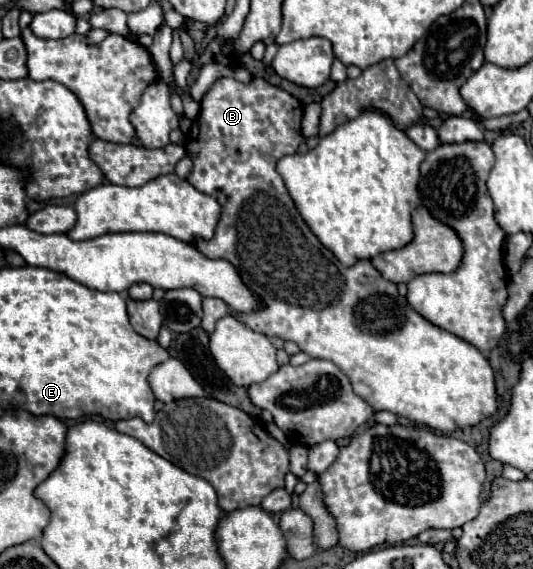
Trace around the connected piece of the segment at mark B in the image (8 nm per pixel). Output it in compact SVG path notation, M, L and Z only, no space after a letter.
M221 77L205 93L201 113L187 133L185 151L193 161L193 171L187 181L197 191L211 195L223 209L213 239L197 239L193 245L205 257L229 261L241 281L261 301L261 309L251 313L231 311L233 317L257 333L297 343L313 359L335 363L349 377L353 391L375 411L391 411L441 433L465 429L493 415L497 409L495 379L481 351L421 317L397 293L397 285L383 279L369 261L363 259L351 267L343 267L297 213L275 165L281 157L297 153L297 147L305 141L301 135L301 119L303 105L287 91L263 79L253 79L253 83L245 85L233 77Z

